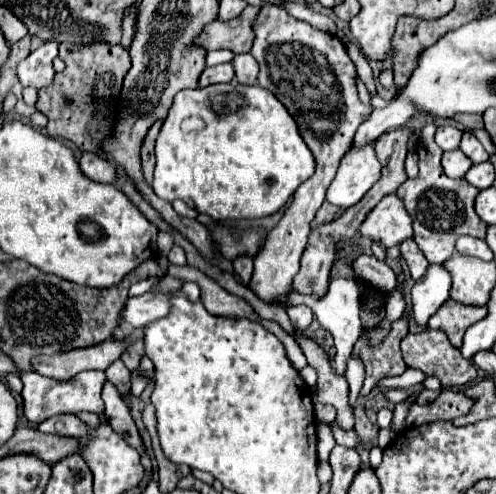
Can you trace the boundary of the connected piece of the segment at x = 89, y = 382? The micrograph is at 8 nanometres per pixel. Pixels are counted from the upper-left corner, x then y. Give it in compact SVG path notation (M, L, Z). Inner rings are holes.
M87 370L87 372L81 372L65 382L59 382L59 380L53 380L53 378L47 378L47 376L41 376L37 372L31 372L31 374L21 374L21 380L23 380L23 412L25 416L39 424L43 422L45 418L51 418L55 414L77 414L77 412L95 412L95 414L103 414L103 398L101 398L101 390L103 390L103 384L107 382L105 378L105 372L99 372L99 370Z

